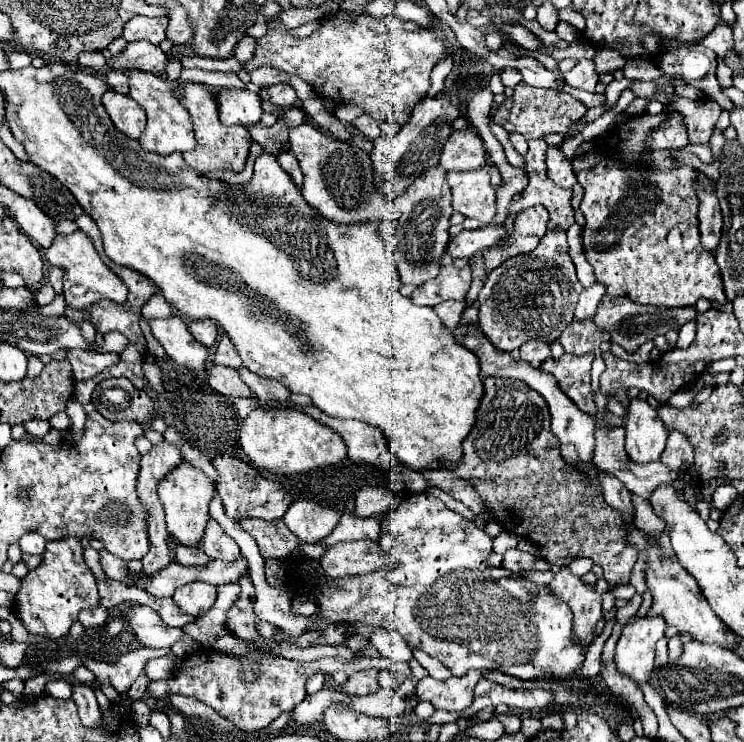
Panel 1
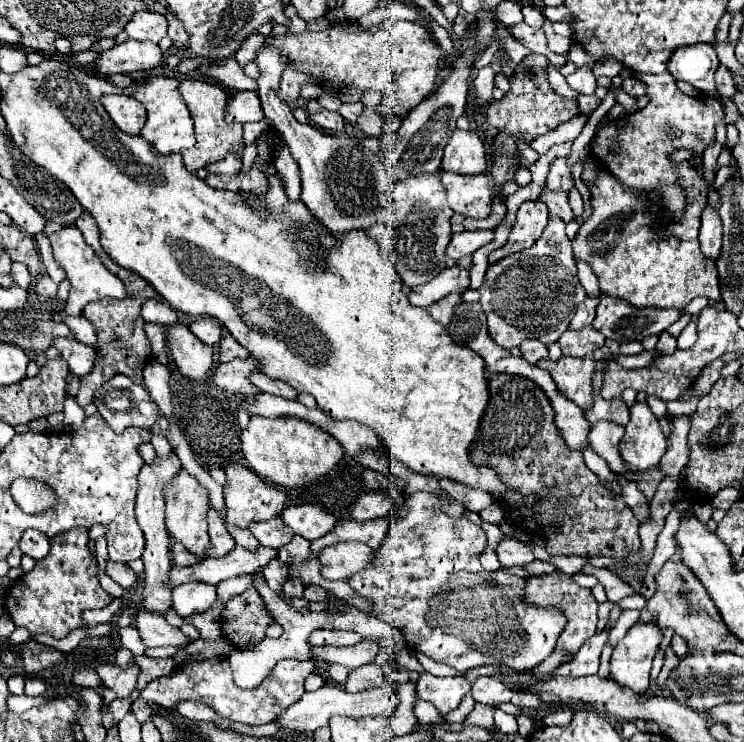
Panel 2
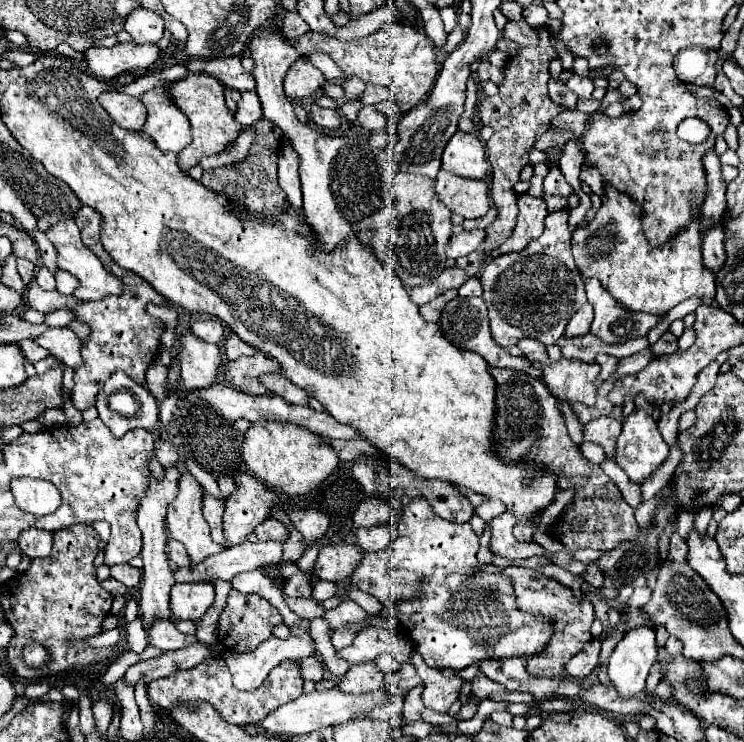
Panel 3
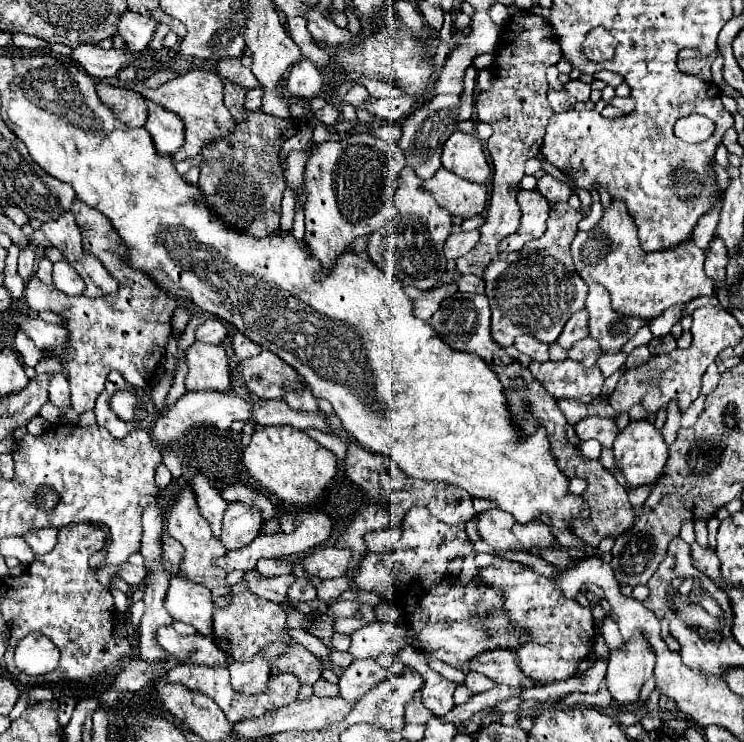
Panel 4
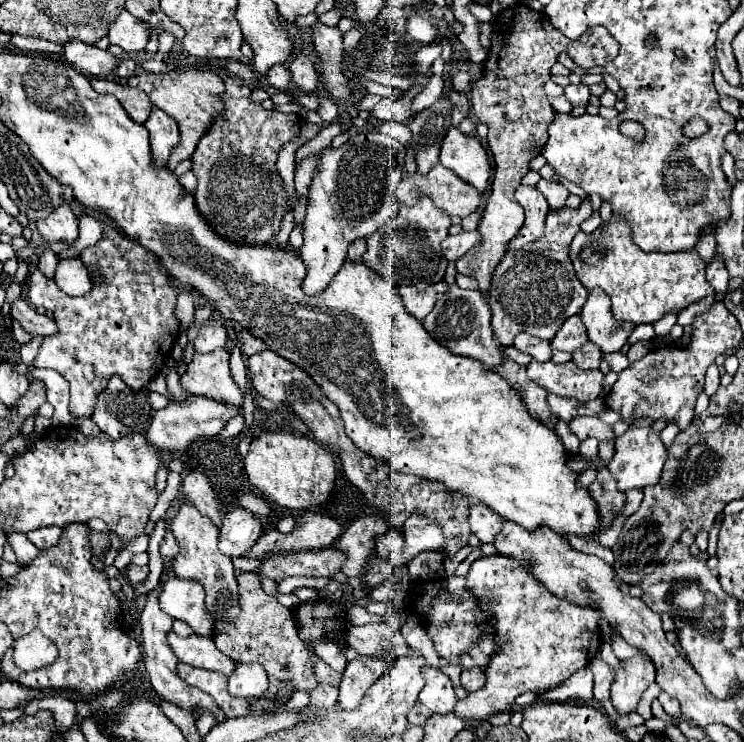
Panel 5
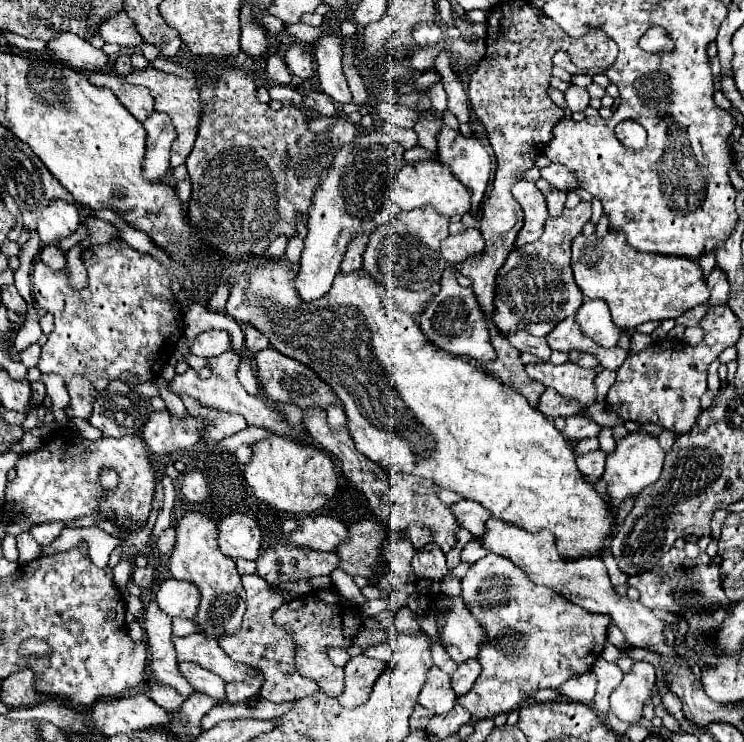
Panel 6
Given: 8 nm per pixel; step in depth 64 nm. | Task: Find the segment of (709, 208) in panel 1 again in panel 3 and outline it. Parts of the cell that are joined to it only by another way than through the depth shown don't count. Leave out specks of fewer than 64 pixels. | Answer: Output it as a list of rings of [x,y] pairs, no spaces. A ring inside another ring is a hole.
[[[720,226],[706,230],[706,236],[702,238],[702,256],[710,272],[718,274],[722,270],[722,264],[726,262],[726,248],[724,248],[724,234]]]

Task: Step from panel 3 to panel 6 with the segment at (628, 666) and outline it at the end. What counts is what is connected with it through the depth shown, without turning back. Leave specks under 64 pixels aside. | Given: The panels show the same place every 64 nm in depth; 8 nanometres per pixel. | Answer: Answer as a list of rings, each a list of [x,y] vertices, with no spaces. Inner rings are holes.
[[[636,662],[630,674],[624,674],[624,680],[610,696],[612,712],[628,724],[638,724],[642,718],[642,708],[652,694],[656,682],[656,672],[650,662]]]

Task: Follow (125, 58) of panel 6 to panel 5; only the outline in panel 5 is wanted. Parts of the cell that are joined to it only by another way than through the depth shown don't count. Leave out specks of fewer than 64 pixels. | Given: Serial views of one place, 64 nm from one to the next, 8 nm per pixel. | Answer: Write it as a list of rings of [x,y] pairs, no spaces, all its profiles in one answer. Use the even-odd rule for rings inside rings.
[[[126,58],[126,60],[122,60],[118,66],[116,66],[116,74],[118,74],[118,78],[122,78],[122,80],[126,80],[126,78],[130,78],[132,74],[134,74],[134,68],[136,68],[136,64],[134,64],[134,60],[130,60],[130,58]]]

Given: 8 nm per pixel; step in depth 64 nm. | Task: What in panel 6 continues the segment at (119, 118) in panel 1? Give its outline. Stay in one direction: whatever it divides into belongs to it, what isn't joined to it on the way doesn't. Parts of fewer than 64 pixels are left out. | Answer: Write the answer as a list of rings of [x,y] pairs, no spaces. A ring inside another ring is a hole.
[[[94,72],[88,76],[88,80],[94,86],[106,86],[114,92],[114,96],[126,106],[126,110],[138,120],[144,122],[154,112],[154,100],[150,96],[150,90],[146,86],[134,86],[128,84],[122,76],[114,72]]]

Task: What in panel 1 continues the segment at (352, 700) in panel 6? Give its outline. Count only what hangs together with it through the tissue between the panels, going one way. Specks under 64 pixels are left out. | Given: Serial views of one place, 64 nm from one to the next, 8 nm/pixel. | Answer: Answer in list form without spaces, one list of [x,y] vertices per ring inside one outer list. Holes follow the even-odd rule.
[[[374,668],[350,674],[348,682],[344,684],[344,690],[348,694],[356,694],[356,696],[370,694],[370,692],[374,692],[378,688],[380,688],[380,684],[378,684],[378,670],[374,670]]]

